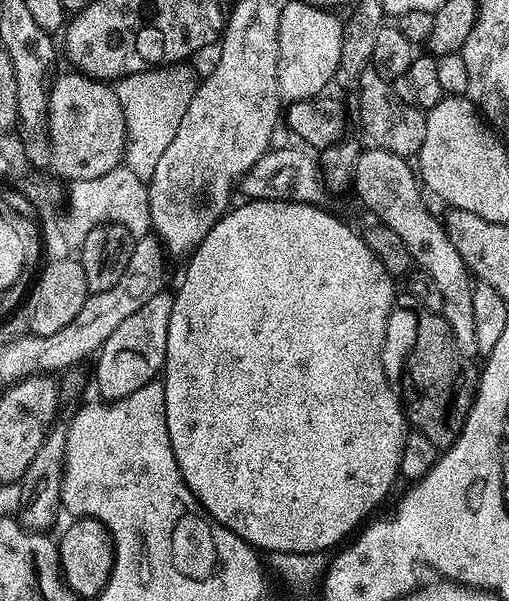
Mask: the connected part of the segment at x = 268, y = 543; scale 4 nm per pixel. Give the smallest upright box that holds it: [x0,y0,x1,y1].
[161,200,409,556]

